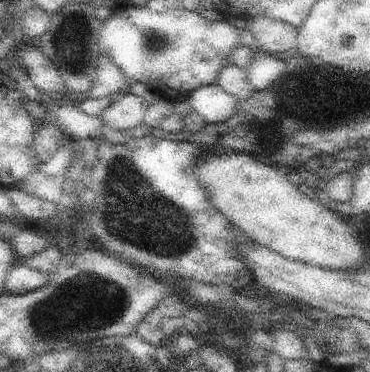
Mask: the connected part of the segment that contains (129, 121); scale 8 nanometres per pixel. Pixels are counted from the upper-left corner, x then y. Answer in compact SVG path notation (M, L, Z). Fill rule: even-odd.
M129 91L115 97L115 101L103 112L103 124L117 131L129 131L144 123L148 104L141 96Z

